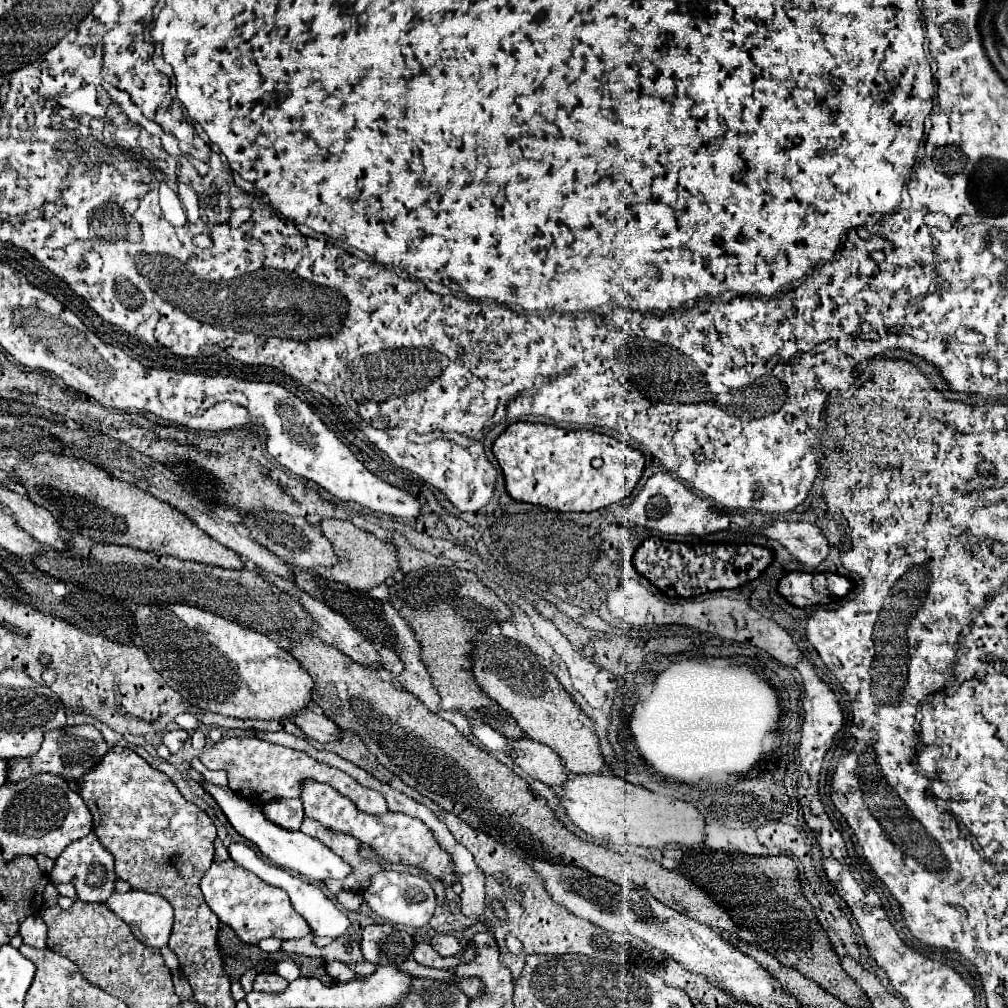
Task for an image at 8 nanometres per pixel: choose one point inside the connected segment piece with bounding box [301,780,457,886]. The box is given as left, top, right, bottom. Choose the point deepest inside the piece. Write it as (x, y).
(397, 838)

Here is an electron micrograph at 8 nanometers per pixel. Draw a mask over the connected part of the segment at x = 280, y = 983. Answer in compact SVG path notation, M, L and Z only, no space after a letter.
M257 974L253 982L253 990L265 990L265 992L279 992L287 988L287 980L283 980L279 974Z

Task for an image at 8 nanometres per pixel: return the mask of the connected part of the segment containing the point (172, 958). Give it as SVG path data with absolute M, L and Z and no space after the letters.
M163 946L161 948L161 956L163 956L163 960L165 960L165 964L167 964L167 968L171 972L175 972L179 968L179 958L177 958L177 954L169 946Z

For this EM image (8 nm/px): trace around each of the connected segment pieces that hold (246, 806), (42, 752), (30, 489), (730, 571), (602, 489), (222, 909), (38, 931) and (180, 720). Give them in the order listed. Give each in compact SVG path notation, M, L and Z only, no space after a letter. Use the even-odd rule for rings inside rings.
M205 784L205 790L217 800L219 808L225 812L227 820L231 822L231 826L249 842L253 842L261 854L265 858L269 858L273 864L291 870L291 872L299 872L301 876L309 878L309 880L343 880L347 878L347 874L351 874L351 868L347 866L347 862L341 862L341 858L331 852L325 844L321 844L317 838L311 838L303 832L289 832L279 828L277 824L273 824L271 820L267 820L261 812L259 804L251 804L245 798L237 798L237 794L233 790L223 790L219 786L213 784Z
M75 724L75 726L63 726L61 730L49 730L43 738L43 744L33 758L9 758L7 760L7 784L15 784L19 780L27 780L35 774L55 774L59 778L65 778L67 782L79 784L83 780L83 774L87 770L95 768L97 762L109 752L109 744L105 742L103 734L91 726L91 724Z
M39 452L33 456L33 462L21 464L15 474L21 478L27 496L35 504L47 508L63 530L81 532L97 542L125 544L179 560L195 560L235 570L245 568L245 562L233 550L195 528L191 518L175 510L175 506L139 490L135 484L111 478L107 470L99 470L99 466L91 466L91 462Z
M657 536L647 538L635 552L635 568L651 584L655 584L667 596L693 598L713 590L739 588L749 580L755 580L773 560L773 552L757 544L685 544L673 540L661 540Z
M515 422L493 444L493 454L503 468L505 486L511 498L545 506L559 512L593 512L611 506L631 494L643 474L643 454L629 444L593 430L565 430L541 422ZM603 458L601 468L593 468L591 460Z
M233 860L213 862L211 868L201 878L201 892L207 906L213 914L223 922L229 924L243 942L259 944L263 938L277 938L277 940L293 940L311 934L311 928L305 924L305 918L295 912L291 900L287 898L285 890L267 886L261 878L235 866Z
M29 916L23 920L21 930L19 930L23 944L33 946L33 948L45 948L45 938L47 938L47 926L43 918L39 916Z
M181 713L175 718L180 728L186 731L195 731L199 727L199 721L190 713Z

